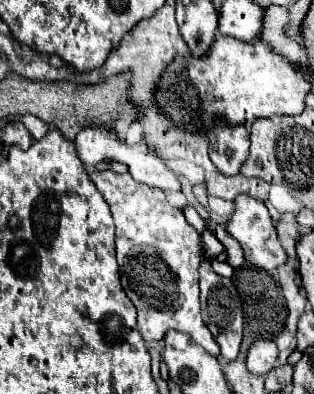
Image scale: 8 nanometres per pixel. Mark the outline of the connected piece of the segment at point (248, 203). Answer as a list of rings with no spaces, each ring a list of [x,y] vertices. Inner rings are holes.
[[[238,195],[238,199],[234,199],[234,205],[236,205],[236,211],[232,213],[232,217],[226,225],[226,231],[242,245],[244,259],[256,267],[266,269],[266,271],[272,271],[278,265],[282,265],[286,261],[286,253],[276,237],[276,229],[274,229],[274,223],[270,219],[266,205],[250,195]]]

